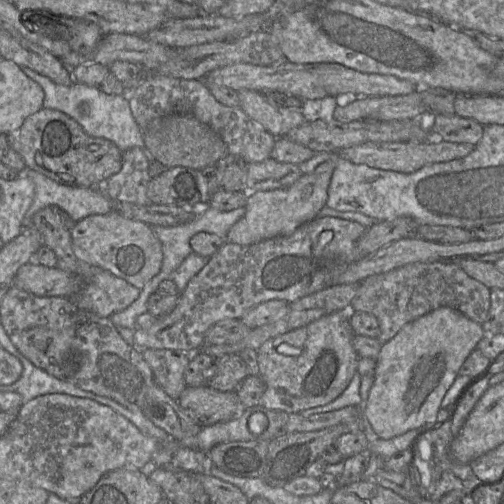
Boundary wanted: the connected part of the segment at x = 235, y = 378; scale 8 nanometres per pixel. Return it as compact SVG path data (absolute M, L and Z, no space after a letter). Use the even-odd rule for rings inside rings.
M225 354L214 359L214 368L206 385L218 391L235 391L249 375L244 361L238 354Z

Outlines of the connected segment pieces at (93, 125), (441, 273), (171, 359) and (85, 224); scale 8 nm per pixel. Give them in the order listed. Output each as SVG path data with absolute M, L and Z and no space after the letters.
M28 67L20 68L43 89L45 94L43 108L63 112L76 120L86 134L112 141L121 152L136 147L145 149L144 136L132 115L127 93L123 95L107 94L95 87L76 81L68 86L59 85Z
M411 263L369 276L360 283L349 313L360 311L373 315L379 326L376 339L381 344L393 338L405 324L440 307L458 310L478 324L486 320L490 308L491 290L453 263Z
M145 349L142 350L142 354L153 372L155 382L177 401L187 386L184 381L184 370L192 353L170 349Z
M113 210L104 215L91 215L76 222L71 231L75 255L142 290L156 276L162 265L162 245L150 226L129 219Z

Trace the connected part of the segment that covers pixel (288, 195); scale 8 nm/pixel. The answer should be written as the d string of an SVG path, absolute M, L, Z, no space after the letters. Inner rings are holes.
M333 153L331 158L320 164L311 174L303 174L291 186L284 189L275 189L269 191L256 191L248 193L247 202L244 206L246 212L228 231L225 242L240 245L250 245L261 240L288 236L292 234L301 225L317 218L320 210L326 206L328 199L328 186L331 176L335 169L335 162L338 161L338 155Z

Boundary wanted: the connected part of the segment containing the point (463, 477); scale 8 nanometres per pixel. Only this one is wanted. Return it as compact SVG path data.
M451 419L446 420L440 427L436 428L436 429L432 429L432 430L428 430L426 432L422 432L421 434L419 434L416 439L413 441L412 445L411 445L411 449L412 449L412 461L410 463L410 465L408 466L408 468L406 469L406 480L403 483L403 486L406 489L412 489L412 486L420 493L420 495L430 501L433 502L439 502L440 499L446 495L447 493L453 491L453 490L457 490L457 491L462 491L466 494L471 494L472 491L482 485L482 484L493 484L493 483L483 483L472 471L471 467L469 464L464 464L464 463L460 463L458 461L456 461L452 455L451 455L451 451L450 451L450 447L451 447L451 443L453 441L453 434L451 432Z

